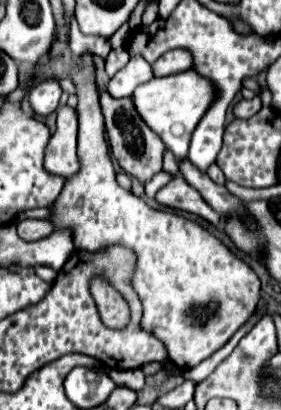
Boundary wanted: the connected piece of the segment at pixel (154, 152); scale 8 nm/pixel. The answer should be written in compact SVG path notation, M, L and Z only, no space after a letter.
M100 91L100 105L106 119L106 135L108 135L108 147L112 157L118 161L122 171L130 177L136 177L142 185L152 179L152 175L162 171L162 155L164 155L164 143L162 139L140 119L140 115L132 107L132 99L112 99L106 91Z

